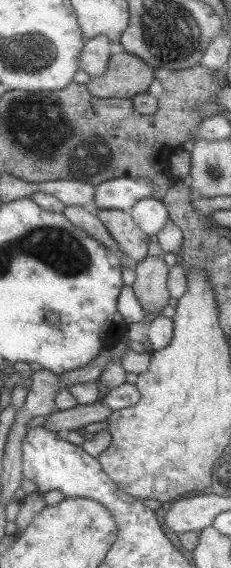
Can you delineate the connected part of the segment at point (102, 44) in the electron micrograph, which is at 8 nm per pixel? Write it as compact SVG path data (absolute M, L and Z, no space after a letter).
M101 35L86 40L81 50L80 69L91 78L102 76L115 50L116 47L106 36Z

